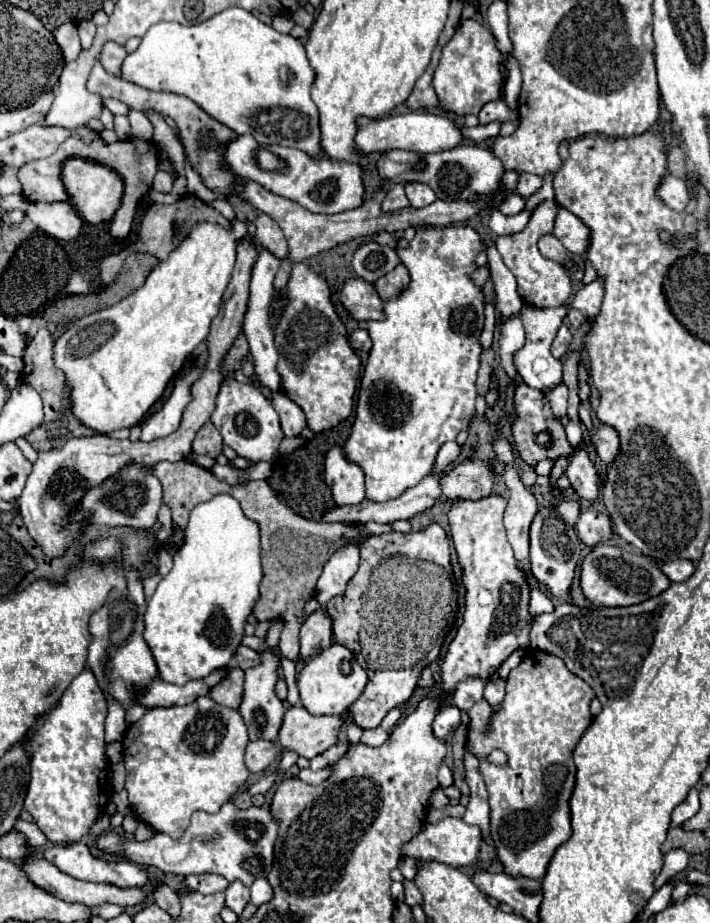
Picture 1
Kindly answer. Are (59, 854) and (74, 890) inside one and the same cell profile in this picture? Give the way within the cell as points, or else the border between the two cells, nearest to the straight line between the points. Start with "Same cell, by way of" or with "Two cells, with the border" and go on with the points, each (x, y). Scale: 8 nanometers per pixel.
Two cells, with the border (42, 856), (49, 863), (53, 863), (55, 867), (58, 867), (58, 870), (81, 881), (108, 883), (122, 888), (143, 888)

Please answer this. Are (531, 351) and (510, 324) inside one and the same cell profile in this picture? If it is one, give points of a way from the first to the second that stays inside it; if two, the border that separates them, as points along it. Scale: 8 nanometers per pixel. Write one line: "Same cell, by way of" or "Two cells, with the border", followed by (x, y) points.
Two cells, with the border (519, 379), (513, 357), (525, 344), (526, 337), (526, 331), (524, 330), (525, 321), (520, 314)

